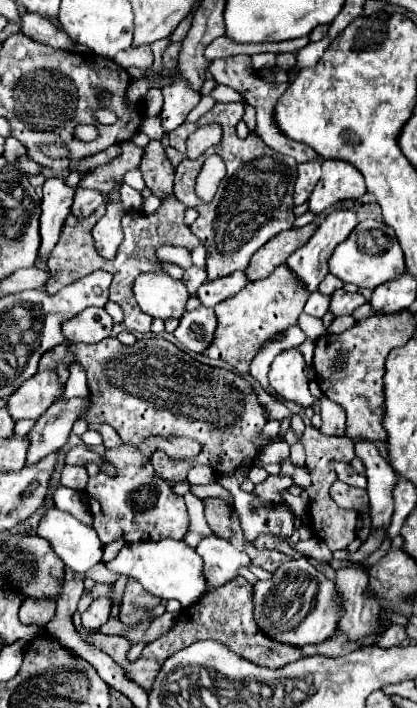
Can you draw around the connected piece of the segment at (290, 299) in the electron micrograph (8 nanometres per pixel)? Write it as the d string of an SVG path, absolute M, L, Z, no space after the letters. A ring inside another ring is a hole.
M285 264L279 266L269 278L249 282L239 294L215 306L217 334L213 334L213 342L205 348L205 356L223 360L231 364L237 372L247 374L251 360L257 354L257 348L277 332L297 324L297 318L303 312L307 298L309 294L305 286L297 282L293 272Z

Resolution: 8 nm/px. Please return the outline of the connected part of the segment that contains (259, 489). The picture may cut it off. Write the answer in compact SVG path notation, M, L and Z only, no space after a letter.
M277 474L277 476L269 476L263 484L257 484L255 490L253 490L253 494L267 508L271 508L271 506L285 506L285 508L289 508L289 504L285 502L285 498L283 498L281 492L287 490L287 488L291 488L291 486L293 486L293 480L289 476Z

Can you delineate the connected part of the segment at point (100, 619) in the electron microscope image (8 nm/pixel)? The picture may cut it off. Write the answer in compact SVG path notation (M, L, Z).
M107 596L91 602L91 606L81 614L81 626L85 630L99 630L111 614L111 602Z

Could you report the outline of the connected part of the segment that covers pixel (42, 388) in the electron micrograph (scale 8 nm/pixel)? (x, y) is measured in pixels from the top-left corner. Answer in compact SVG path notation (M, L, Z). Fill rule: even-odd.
M37 372L33 378L25 380L19 390L7 400L7 410L11 418L17 420L37 420L61 394L59 378L55 372Z

